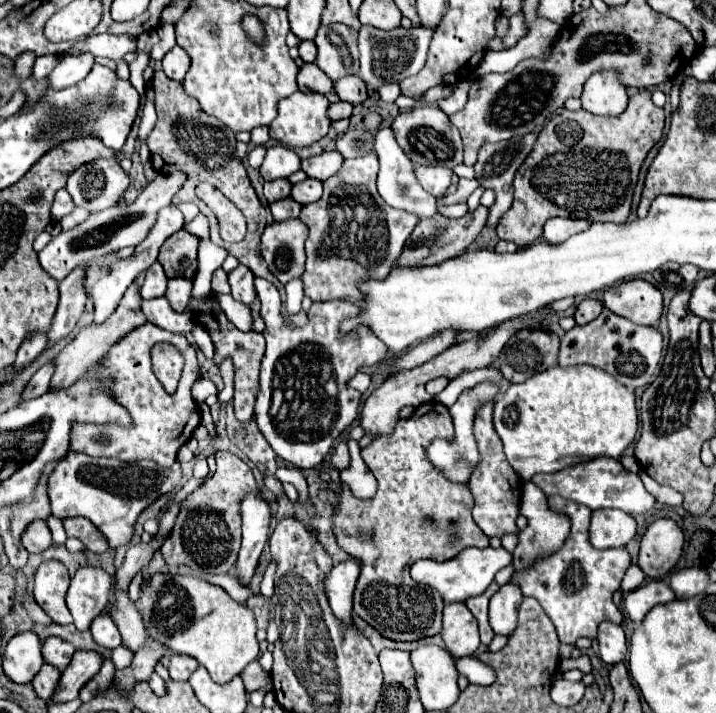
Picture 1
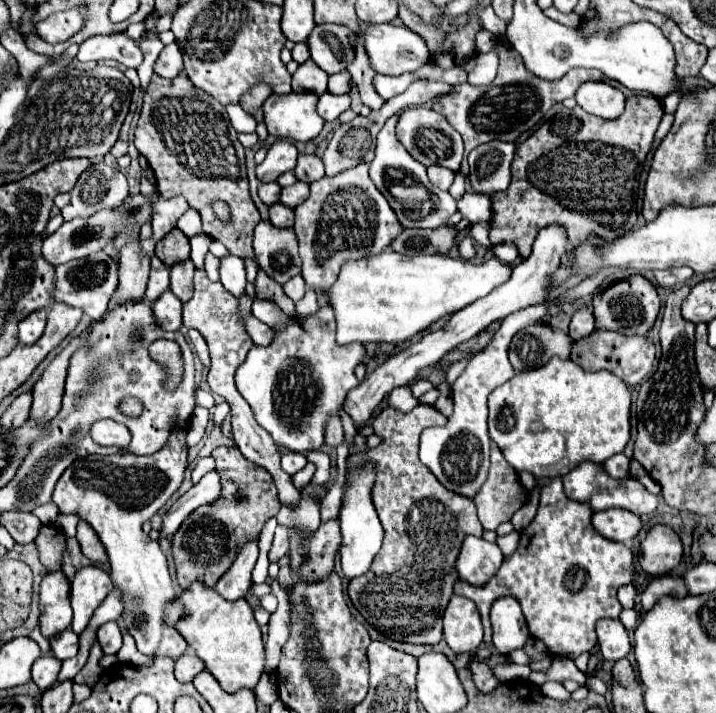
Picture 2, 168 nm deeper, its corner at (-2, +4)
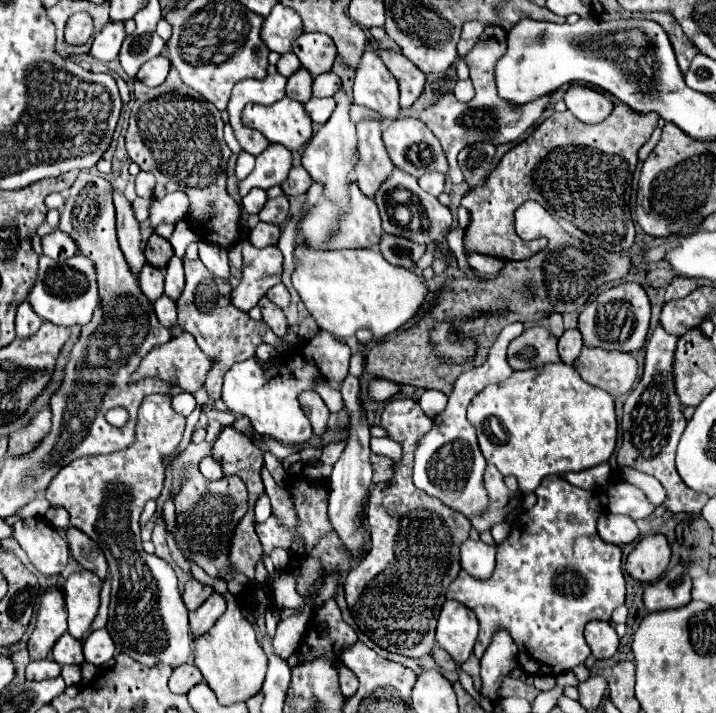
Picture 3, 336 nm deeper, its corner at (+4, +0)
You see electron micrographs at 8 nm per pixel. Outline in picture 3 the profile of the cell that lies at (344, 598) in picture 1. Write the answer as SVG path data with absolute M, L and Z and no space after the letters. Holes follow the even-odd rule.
M347 375L341 381L341 395L351 419L351 429L349 429L349 439L347 439L347 447L343 451L343 455L339 457L339 461L333 467L333 473L329 477L329 487L331 487L331 495L329 495L329 519L333 523L333 529L337 531L337 535L341 537L345 549L351 553L351 557L357 557L359 553L363 553L365 543L369 541L369 533L367 527L361 521L361 511L365 505L365 495L369 493L369 485L371 485L371 449L369 449L369 427L365 417L361 417L361 405L359 405L359 381L353 375Z

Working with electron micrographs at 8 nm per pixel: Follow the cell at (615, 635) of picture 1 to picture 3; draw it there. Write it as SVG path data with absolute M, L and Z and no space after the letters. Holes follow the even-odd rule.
M591 621L585 625L585 641L597 659L609 659L619 647L619 637L611 623Z

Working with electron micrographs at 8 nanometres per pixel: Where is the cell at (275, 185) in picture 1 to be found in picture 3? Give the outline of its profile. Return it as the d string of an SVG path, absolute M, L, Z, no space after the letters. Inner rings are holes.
M251 189L251 193L247 193L241 201L241 229L247 229L247 217L249 215L257 215L259 209L263 209L267 201L267 193L261 189Z

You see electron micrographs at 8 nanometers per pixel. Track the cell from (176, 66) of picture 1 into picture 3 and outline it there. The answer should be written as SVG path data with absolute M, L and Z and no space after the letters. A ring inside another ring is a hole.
M159 55L159 57L147 61L139 69L139 73L135 77L137 77L137 81L145 83L147 87L157 87L157 85L161 85L165 81L167 73L169 73L169 59L163 57L163 55Z

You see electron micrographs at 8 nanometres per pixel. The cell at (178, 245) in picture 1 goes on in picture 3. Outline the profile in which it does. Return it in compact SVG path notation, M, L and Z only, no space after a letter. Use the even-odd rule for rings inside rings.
M151 235L149 237L149 243L145 247L145 257L147 257L147 263L157 267L157 269L165 269L167 261L173 257L173 249L171 249L171 243L159 235Z

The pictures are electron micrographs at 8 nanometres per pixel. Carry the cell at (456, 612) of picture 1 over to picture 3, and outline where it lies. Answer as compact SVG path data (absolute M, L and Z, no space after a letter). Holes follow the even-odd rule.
M445 601L437 621L437 643L461 667L473 651L477 639L477 617L459 601Z

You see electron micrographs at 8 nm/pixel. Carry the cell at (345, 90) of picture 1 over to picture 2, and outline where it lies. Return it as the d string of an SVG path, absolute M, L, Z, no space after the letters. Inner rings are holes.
M341 71L341 73L331 75L327 91L333 93L333 95L345 95L345 93L349 93L351 91L351 73L349 71Z

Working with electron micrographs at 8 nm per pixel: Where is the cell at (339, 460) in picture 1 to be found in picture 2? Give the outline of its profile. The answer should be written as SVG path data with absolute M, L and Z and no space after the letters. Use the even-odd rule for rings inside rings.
M341 419L337 421L329 421L327 425L327 431L325 431L325 443L329 447L339 447L345 439L345 433L343 433L343 425L341 425Z

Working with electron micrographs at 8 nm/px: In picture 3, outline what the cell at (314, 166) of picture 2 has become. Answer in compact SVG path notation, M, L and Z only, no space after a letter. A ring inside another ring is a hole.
M293 167L291 173L289 173L289 177L287 177L287 181L281 185L281 189L283 189L283 193L287 197L291 197L291 195L303 195L311 187L311 183L313 181L311 181L309 173L303 167Z

